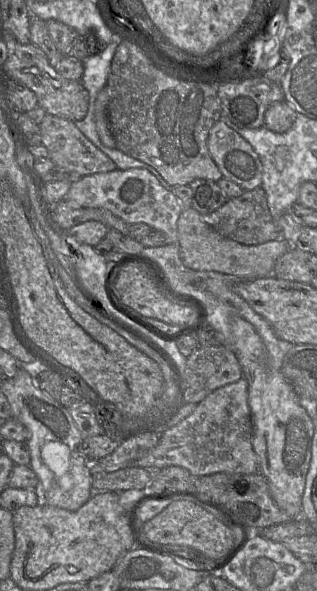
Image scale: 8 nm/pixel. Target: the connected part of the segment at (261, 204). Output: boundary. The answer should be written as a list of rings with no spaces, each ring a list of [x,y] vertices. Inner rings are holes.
[[[262,187],[246,190],[240,196],[228,199],[217,210],[203,214],[202,220],[223,237],[244,245],[258,245],[280,238],[279,229],[271,216],[266,193]]]

